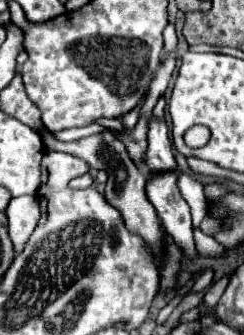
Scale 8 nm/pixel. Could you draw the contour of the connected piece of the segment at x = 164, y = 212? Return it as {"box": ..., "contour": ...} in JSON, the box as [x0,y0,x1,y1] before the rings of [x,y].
{"box":[147,172,197,260],"contour":[[[177,172],[159,174],[147,182],[147,198],[155,206],[163,230],[173,238],[173,242],[183,250],[183,256],[189,260],[197,258],[193,242],[191,212],[187,202],[177,190]]]}

